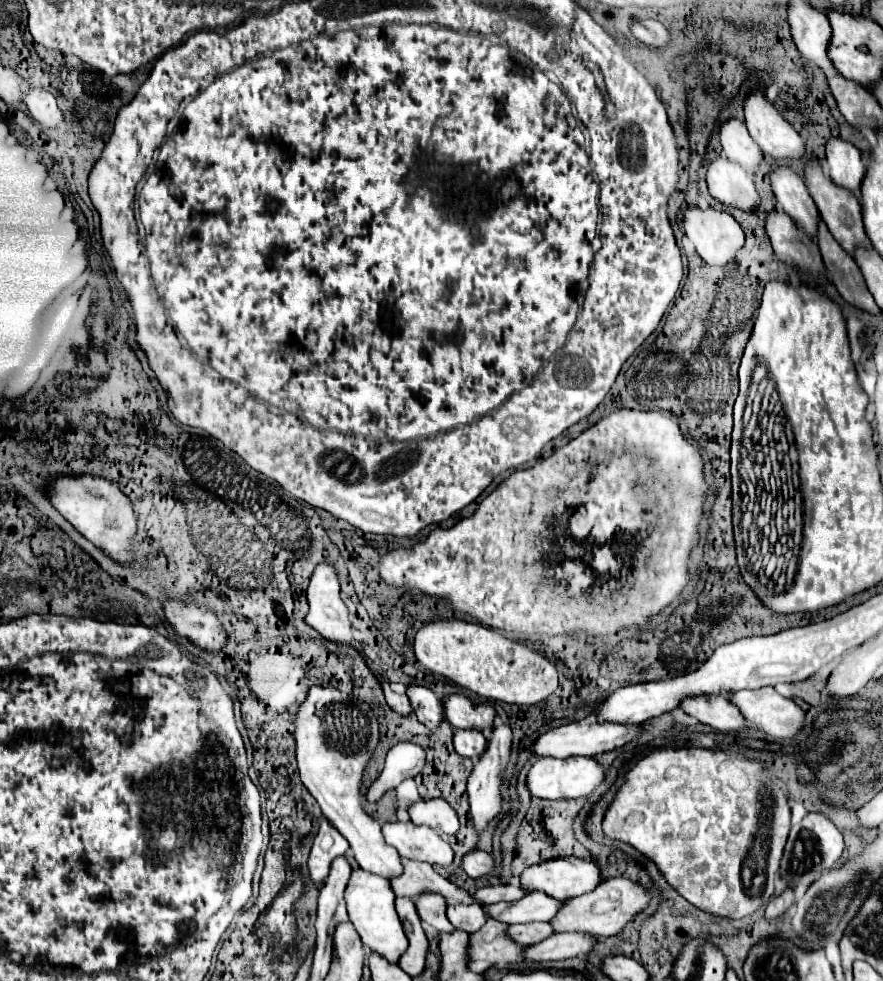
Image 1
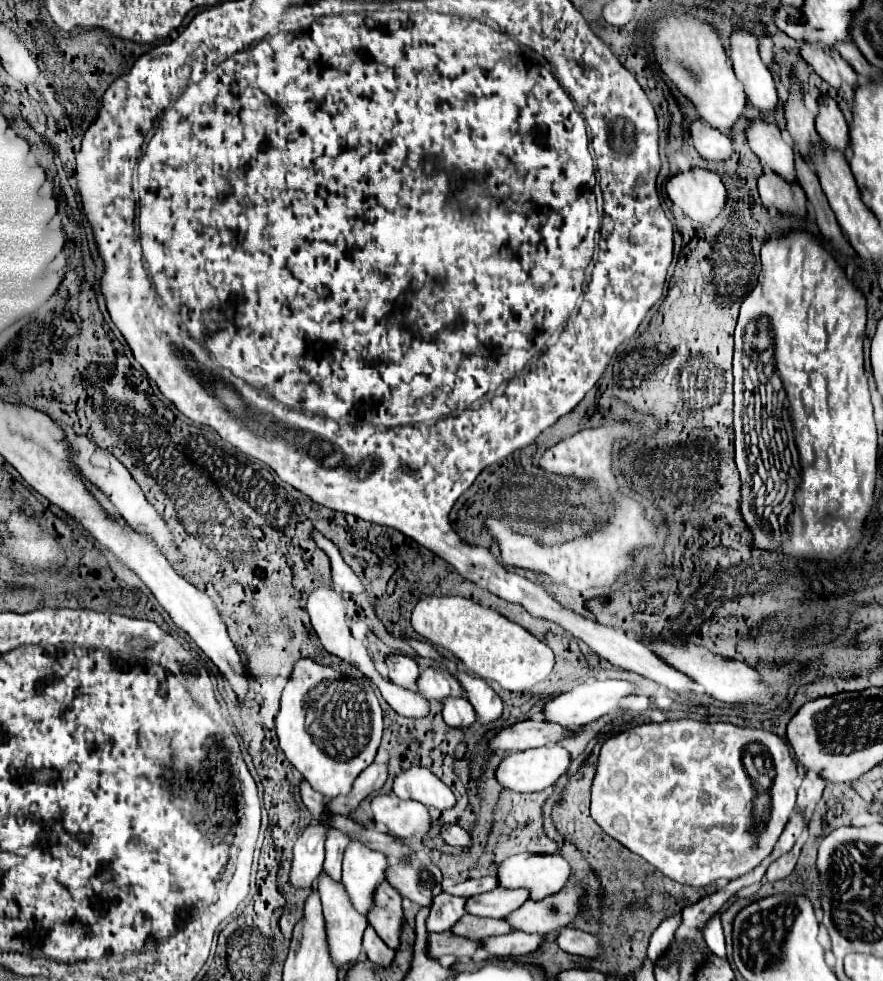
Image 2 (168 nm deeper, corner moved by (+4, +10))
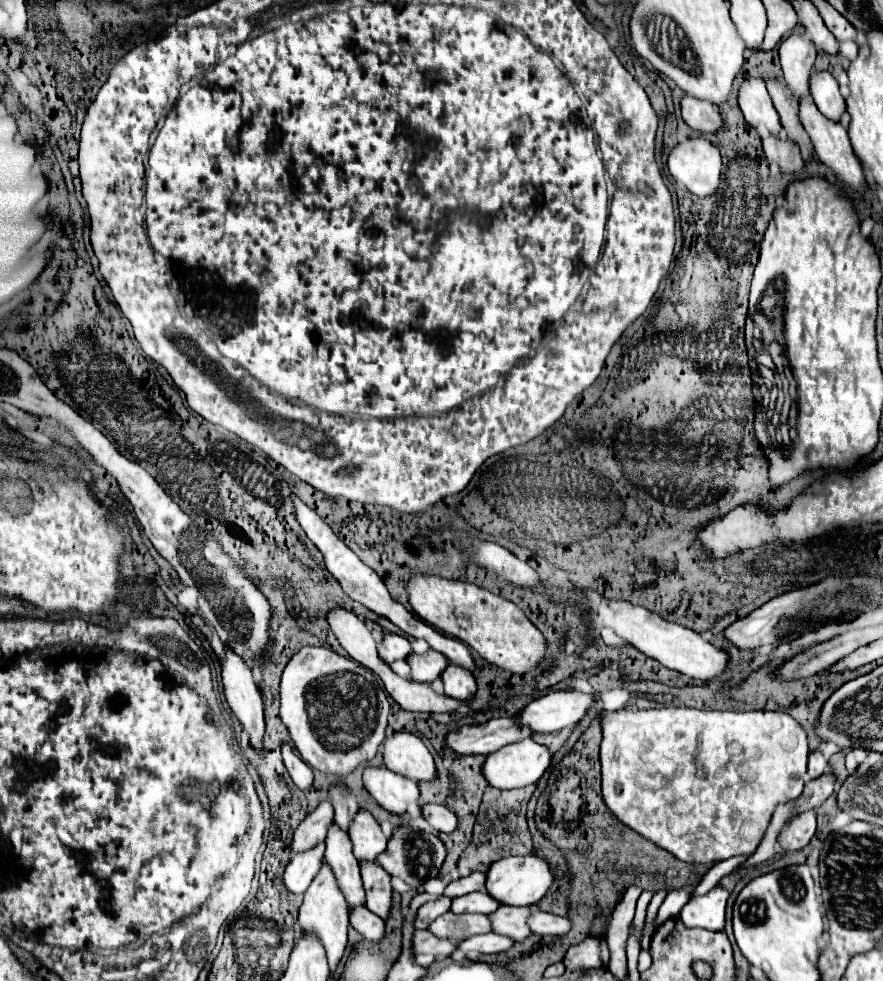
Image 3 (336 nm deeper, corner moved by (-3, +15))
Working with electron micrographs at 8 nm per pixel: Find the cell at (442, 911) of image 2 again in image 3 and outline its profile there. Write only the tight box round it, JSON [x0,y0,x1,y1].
[413,896,451,930]

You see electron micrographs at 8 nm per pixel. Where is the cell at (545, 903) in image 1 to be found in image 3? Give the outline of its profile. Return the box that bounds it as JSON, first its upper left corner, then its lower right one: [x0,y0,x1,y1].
[451,892,501,914]

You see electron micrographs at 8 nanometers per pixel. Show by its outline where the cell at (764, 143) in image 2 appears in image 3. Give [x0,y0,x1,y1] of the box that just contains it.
[739,76,781,134]

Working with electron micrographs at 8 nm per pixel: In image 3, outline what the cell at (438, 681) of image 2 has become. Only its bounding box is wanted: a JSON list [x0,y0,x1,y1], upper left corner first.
[407,650,447,684]

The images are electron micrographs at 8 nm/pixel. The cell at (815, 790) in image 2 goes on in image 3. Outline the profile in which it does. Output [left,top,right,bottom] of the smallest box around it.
[809,750,829,778]

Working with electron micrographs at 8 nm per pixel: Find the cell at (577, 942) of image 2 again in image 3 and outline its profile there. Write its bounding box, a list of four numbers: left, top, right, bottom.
[527,910,571,934]

